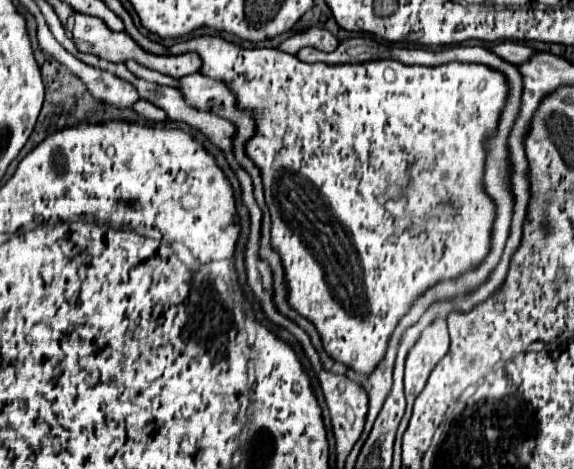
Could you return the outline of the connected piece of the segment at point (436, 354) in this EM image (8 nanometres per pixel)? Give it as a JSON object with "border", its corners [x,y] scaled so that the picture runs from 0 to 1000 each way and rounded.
{"border":[[[756,684],[728,723],[728,731],[714,744],[711,765],[707,765],[707,800],[704,800],[704,821],[707,821],[707,885],[700,898],[700,910],[693,915],[693,928],[700,932],[707,902],[718,885],[718,864],[732,834],[739,829],[749,791],[770,770],[770,761],[780,753],[784,719],[777,701],[777,684]]]}

